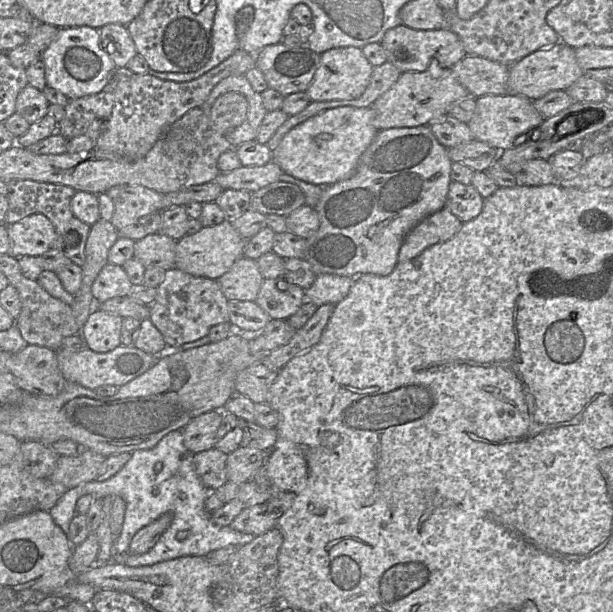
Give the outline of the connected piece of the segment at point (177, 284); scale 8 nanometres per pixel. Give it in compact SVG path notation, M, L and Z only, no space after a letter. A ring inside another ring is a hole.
M177 268L164 273L157 296L149 306L149 319L162 334L167 350L206 337L211 327L229 322L228 300L216 280L197 277Z

